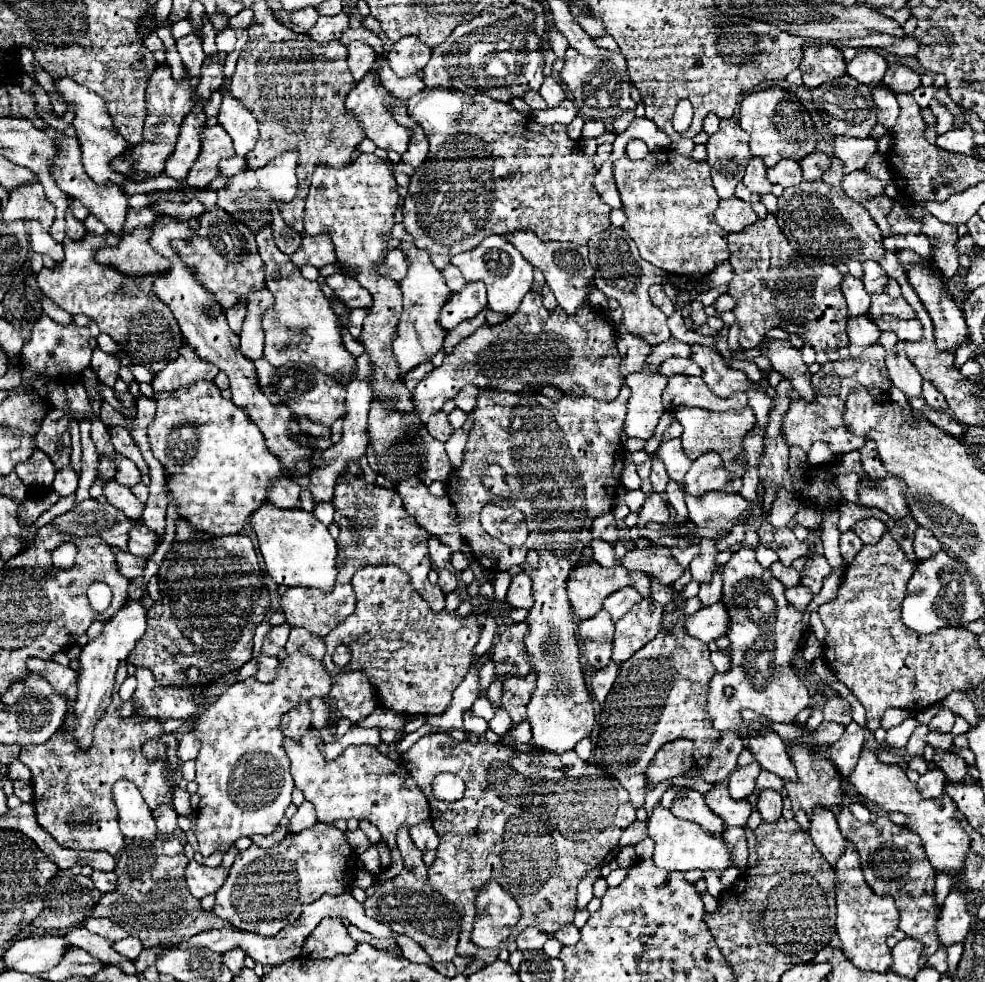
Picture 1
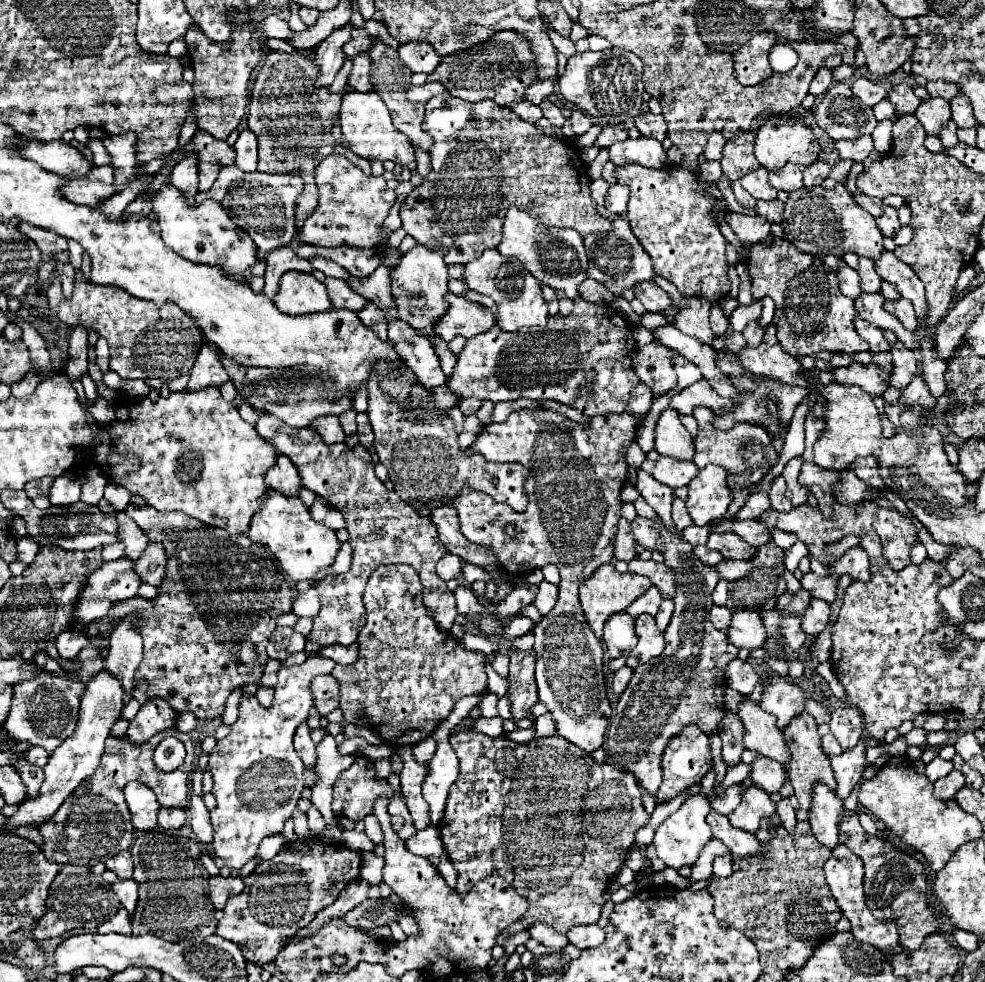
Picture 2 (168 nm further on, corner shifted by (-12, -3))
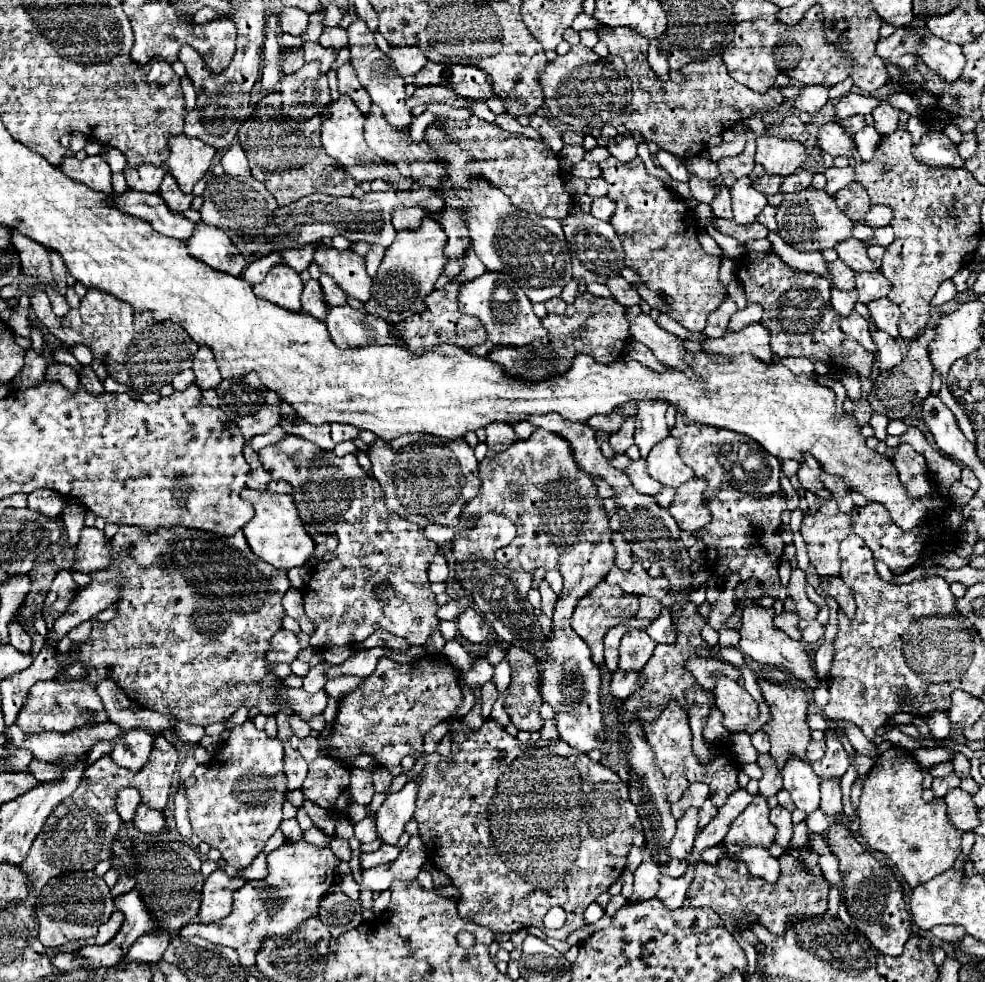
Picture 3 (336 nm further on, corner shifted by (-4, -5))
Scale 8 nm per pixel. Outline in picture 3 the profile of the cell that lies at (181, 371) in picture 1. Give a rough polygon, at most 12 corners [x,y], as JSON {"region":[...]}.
{"region":[[199,348],[193,372],[201,390],[217,388],[221,374],[211,348]]}

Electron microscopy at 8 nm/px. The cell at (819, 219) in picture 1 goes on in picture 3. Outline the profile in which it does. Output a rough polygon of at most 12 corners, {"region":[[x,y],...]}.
{"region":[[813,188],[783,194],[779,236],[805,252],[835,248],[853,222]]}

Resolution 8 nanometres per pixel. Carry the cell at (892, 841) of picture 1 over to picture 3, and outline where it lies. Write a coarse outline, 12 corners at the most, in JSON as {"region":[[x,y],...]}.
{"region":[[843,824],[827,830],[853,924],[887,956],[911,936],[903,886]]}

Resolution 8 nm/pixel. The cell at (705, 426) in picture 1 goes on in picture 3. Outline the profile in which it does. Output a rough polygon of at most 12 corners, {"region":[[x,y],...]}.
{"region":[[683,424],[671,436],[707,494],[779,490],[781,466],[755,440]]}

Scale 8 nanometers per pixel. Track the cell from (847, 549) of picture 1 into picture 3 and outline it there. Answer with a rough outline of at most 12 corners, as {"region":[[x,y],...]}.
{"region":[[823,578],[821,588],[845,616],[855,616],[855,600],[841,578]]}

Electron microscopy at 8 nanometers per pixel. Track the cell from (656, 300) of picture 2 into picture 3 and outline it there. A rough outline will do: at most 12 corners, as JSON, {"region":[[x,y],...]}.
{"region":[[621,276],[605,284],[621,306],[637,306],[641,296]]}

